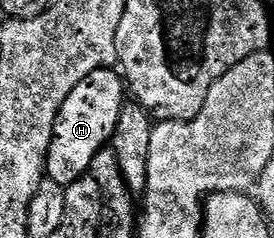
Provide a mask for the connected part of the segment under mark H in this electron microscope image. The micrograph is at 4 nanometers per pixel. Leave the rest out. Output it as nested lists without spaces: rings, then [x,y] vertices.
[[[112,68],[90,72],[90,76],[86,76],[86,80],[82,80],[82,84],[78,84],[78,88],[74,88],[74,92],[70,92],[70,96],[66,96],[56,117],[54,136],[50,140],[46,167],[47,181],[65,187],[74,184],[74,180],[85,177],[91,171],[94,156],[98,156],[98,152],[111,143],[118,124],[118,116],[125,101],[126,83],[123,77]]]

